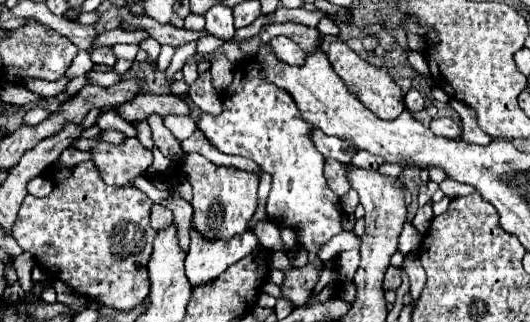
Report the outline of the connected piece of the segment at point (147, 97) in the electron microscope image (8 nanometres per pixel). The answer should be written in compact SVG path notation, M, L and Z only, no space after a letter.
M140 94L134 100L116 106L114 108L120 118L124 118L130 124L138 124L148 120L152 114L168 116L168 114L190 114L190 108L184 100L176 96L156 96L156 94Z

